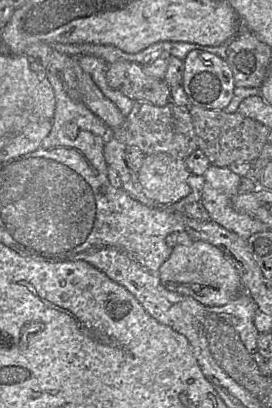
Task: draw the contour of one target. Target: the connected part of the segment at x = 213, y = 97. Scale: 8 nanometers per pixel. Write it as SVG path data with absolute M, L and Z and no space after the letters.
M195 49L183 60L181 86L194 107L224 110L233 97L233 74L227 61L219 56Z

